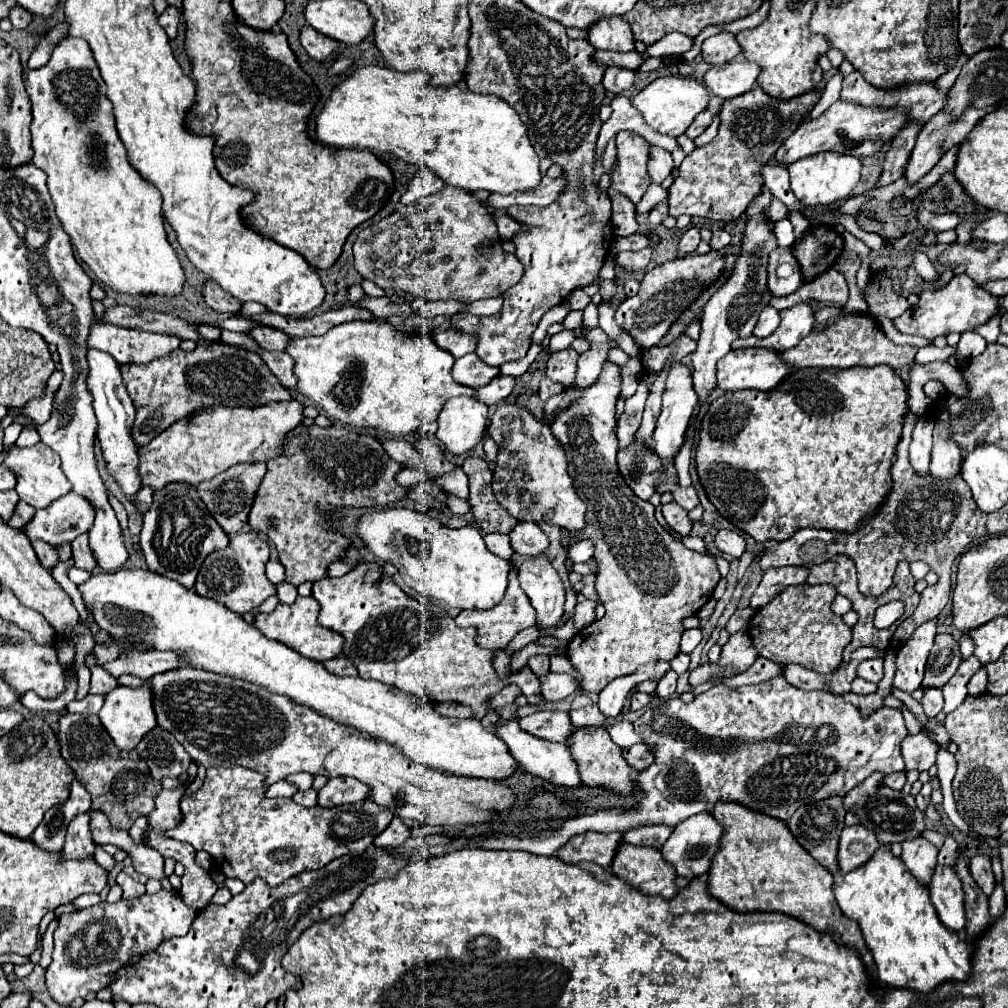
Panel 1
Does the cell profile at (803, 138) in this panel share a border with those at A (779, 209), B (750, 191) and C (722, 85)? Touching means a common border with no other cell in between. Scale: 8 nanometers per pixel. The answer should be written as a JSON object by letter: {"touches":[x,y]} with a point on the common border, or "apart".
{"A":"apart","B":{"touches":[788,136]},"C":"apart"}

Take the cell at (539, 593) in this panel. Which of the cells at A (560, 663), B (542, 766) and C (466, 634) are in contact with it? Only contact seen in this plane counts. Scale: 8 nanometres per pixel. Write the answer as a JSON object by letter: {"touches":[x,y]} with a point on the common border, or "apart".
{"A":"apart","B":"apart","C":"apart"}

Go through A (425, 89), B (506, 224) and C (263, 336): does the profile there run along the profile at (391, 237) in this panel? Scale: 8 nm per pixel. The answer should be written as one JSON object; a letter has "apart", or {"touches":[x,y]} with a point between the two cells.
{"A":{"touches":[457,187]},"B":{"touches":[498,230]},"C":"apart"}

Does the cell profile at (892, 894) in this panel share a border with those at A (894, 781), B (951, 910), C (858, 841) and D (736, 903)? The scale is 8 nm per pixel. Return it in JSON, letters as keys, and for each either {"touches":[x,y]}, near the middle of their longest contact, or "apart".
{"A":"apart","B":{"touches":[937,913]},"C":{"touches":[860,864]},"D":{"touches":[858,927]}}

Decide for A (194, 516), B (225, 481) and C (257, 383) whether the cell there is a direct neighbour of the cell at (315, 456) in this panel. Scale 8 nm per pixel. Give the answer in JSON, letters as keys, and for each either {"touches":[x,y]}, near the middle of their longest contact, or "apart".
{"A":"apart","B":{"touches":[255,492]},"C":"apart"}

